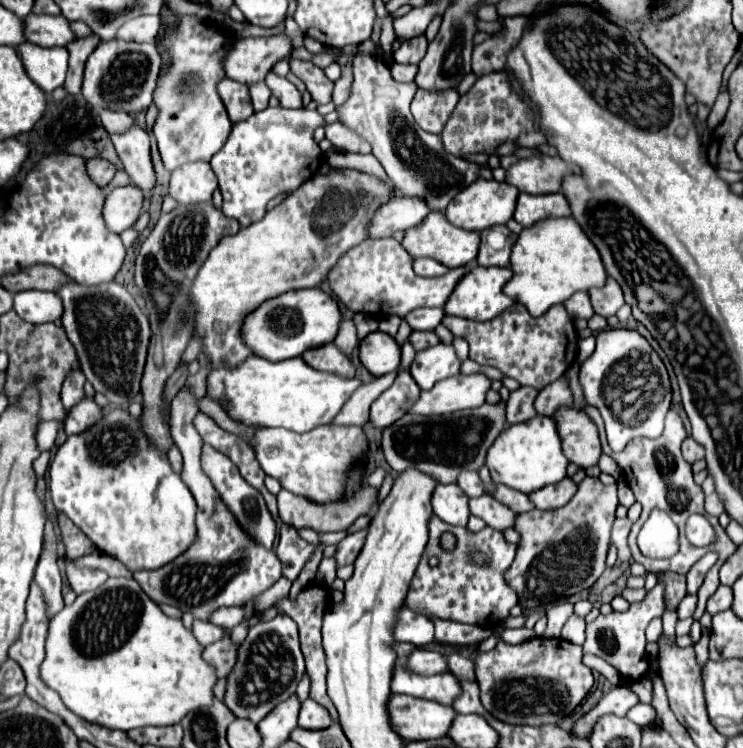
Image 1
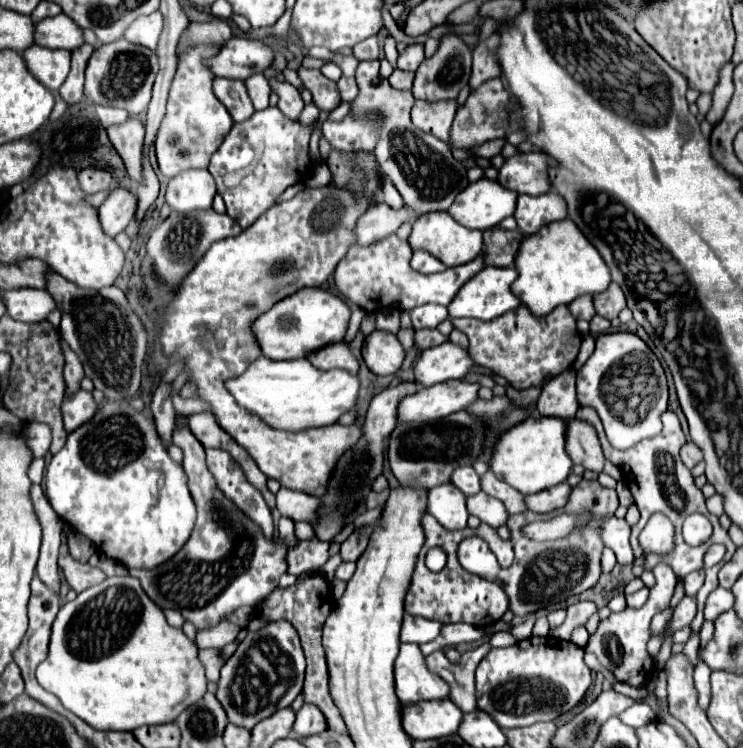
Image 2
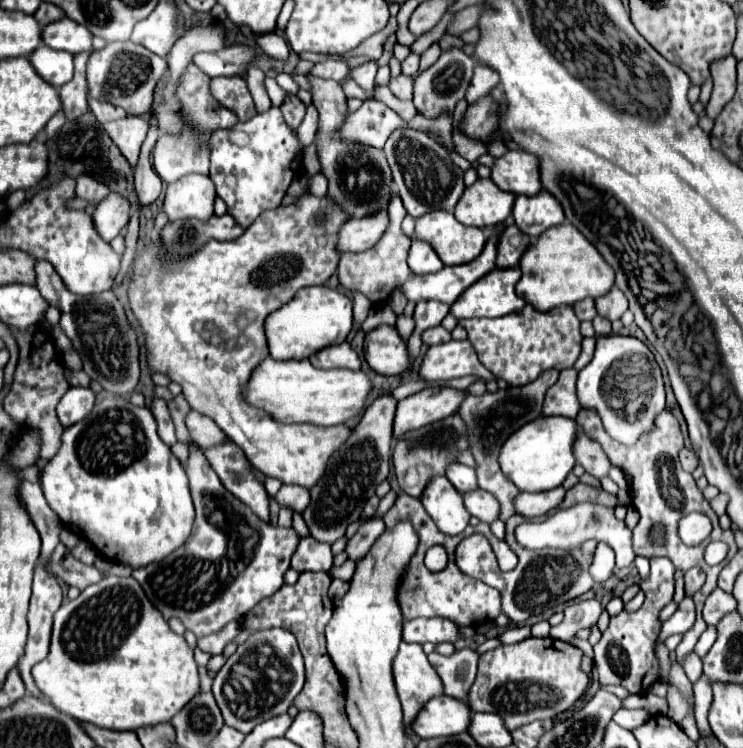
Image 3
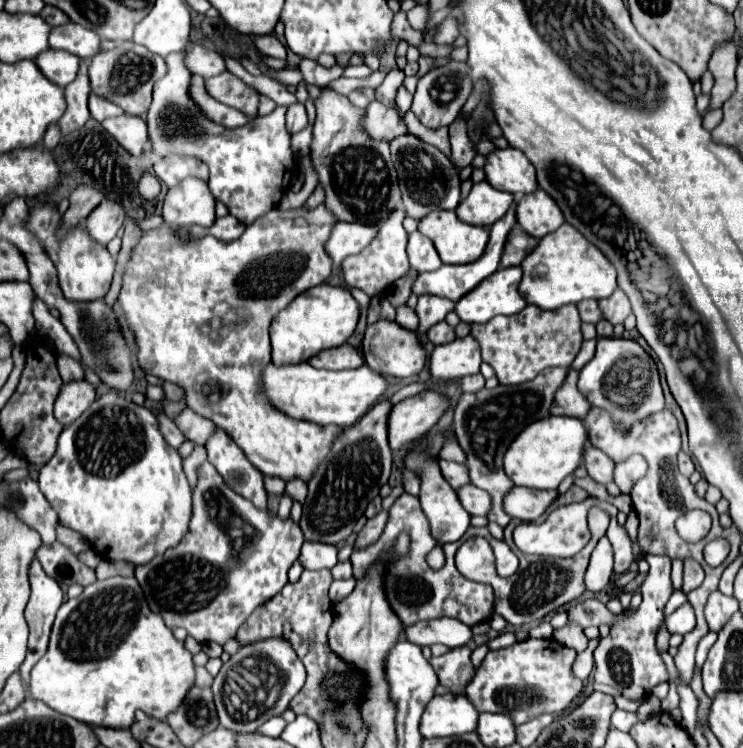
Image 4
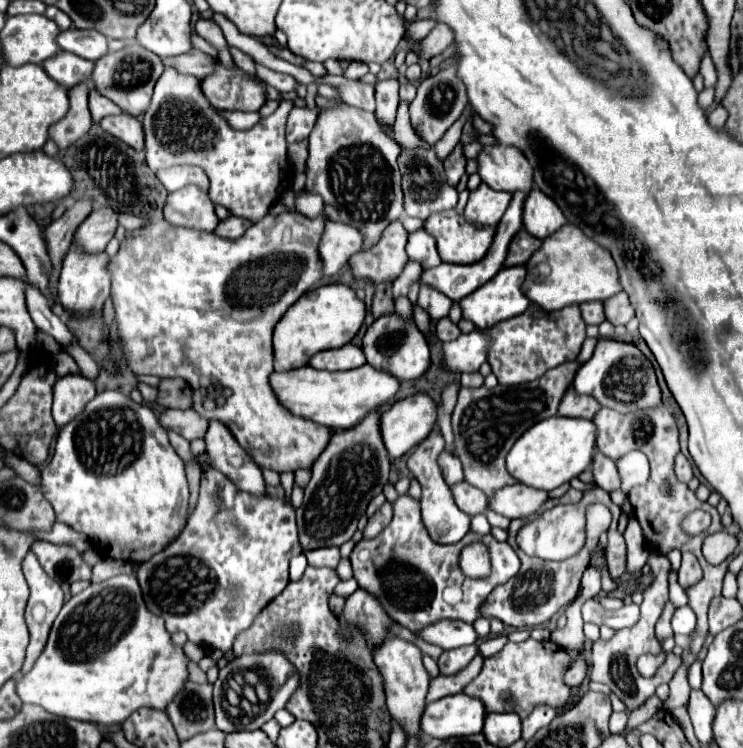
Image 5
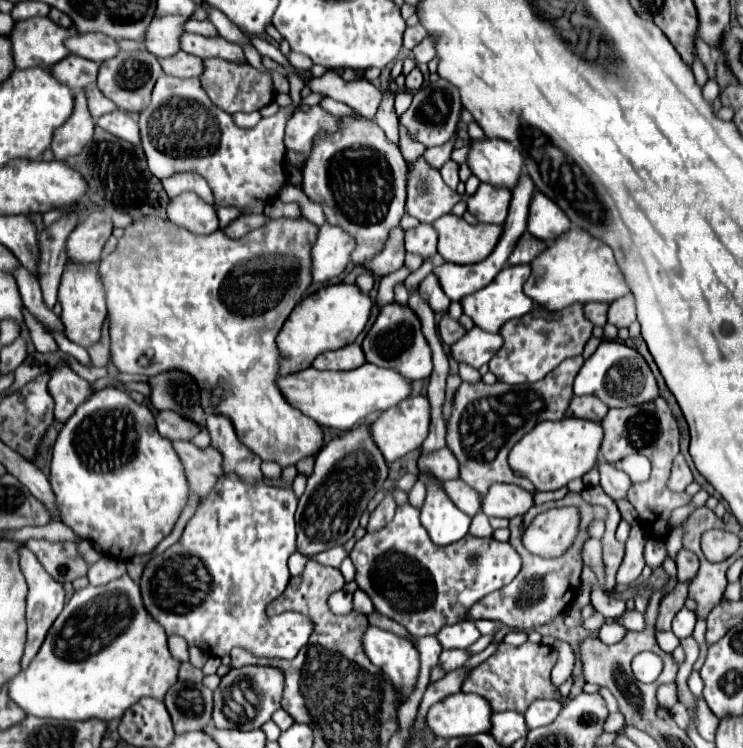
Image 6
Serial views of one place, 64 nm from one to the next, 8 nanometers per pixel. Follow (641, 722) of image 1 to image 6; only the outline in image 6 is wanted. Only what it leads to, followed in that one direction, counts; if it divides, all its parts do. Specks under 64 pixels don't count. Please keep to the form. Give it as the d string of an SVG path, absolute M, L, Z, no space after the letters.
M614 712L604 722L604 732L618 732L624 726L624 716L620 712Z

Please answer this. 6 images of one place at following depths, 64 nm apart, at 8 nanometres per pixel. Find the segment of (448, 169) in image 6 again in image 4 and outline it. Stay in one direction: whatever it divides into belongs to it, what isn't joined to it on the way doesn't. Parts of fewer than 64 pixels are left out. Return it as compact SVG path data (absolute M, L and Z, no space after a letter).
M460 116L450 126L450 144L452 144L452 152L448 160L452 160L452 166L456 168L456 172L462 172L466 166L470 166L476 152L474 152L474 144L466 134L466 122Z

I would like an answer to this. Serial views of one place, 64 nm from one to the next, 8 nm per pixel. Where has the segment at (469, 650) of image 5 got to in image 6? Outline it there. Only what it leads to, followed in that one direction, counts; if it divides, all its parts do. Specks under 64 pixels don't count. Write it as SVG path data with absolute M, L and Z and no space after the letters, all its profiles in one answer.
M442 650L440 654L440 666L446 672L458 670L466 660L468 660L468 654L464 650Z

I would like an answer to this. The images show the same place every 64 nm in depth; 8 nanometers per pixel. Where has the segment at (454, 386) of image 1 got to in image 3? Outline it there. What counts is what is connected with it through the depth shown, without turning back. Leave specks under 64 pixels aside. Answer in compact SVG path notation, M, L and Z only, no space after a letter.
M426 388L414 396L400 400L394 416L394 438L450 416L458 410L464 398L466 390Z

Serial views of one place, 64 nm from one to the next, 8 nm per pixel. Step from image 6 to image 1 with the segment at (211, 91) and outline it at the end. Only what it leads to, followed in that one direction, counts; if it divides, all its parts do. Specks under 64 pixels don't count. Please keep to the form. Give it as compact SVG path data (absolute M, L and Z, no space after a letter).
M224 78L218 84L218 94L220 94L232 122L242 122L254 114L250 94L248 94L248 86L234 82L230 78Z

